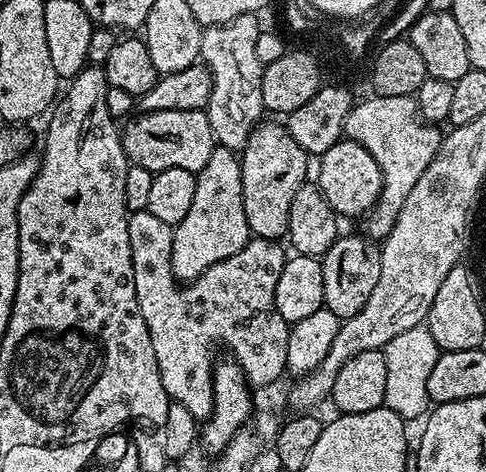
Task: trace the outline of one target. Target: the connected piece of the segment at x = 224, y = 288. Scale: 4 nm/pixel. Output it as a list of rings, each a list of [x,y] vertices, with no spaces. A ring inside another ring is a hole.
[[[146,210],[134,211],[128,217],[129,224],[129,252],[133,252],[133,288],[137,292],[137,308],[141,308],[141,316],[145,316],[145,328],[149,328],[149,336],[153,340],[153,356],[157,356],[157,368],[161,372],[161,384],[165,384],[165,392],[172,402],[181,404],[181,408],[186,408],[193,417],[205,420],[210,416],[213,408],[213,384],[211,383],[211,372],[213,369],[213,359],[216,357],[215,346],[228,346],[231,349],[230,357],[239,363],[246,376],[248,383],[252,387],[271,386],[278,380],[287,370],[287,357],[289,356],[289,336],[291,335],[289,323],[283,319],[281,312],[277,312],[277,304],[275,303],[275,293],[277,292],[277,280],[281,277],[281,268],[285,268],[289,254],[279,247],[280,243],[274,238],[256,238],[252,237],[250,242],[245,244],[245,248],[241,248],[241,252],[233,252],[233,256],[229,256],[229,260],[221,260],[217,264],[213,264],[213,268],[209,268],[197,280],[186,284],[180,284],[173,276],[173,264],[171,257],[173,256],[173,236],[174,229],[165,224],[165,220],[157,220],[157,216],[150,214]]]

